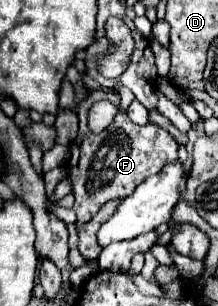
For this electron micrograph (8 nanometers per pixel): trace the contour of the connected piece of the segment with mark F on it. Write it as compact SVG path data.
M68 80L64 82L60 106L75 108L79 119L78 136L70 144L70 158L68 158L68 170L72 174L72 192L76 196L74 210L78 214L78 222L76 222L78 226L86 224L102 208L102 204L106 204L108 200L114 200L114 198L130 196L144 178L158 174L168 162L176 162L176 158L178 158L178 144L168 130L164 130L156 124L136 126L134 122L128 120L128 116L120 114L120 111L116 114L116 122L108 130L94 134L88 128L90 106L101 100L108 100L115 104L116 100L121 99L118 92L119 86L120 83L116 82L113 93L89 90L88 98L75 104L76 96L72 86Z

